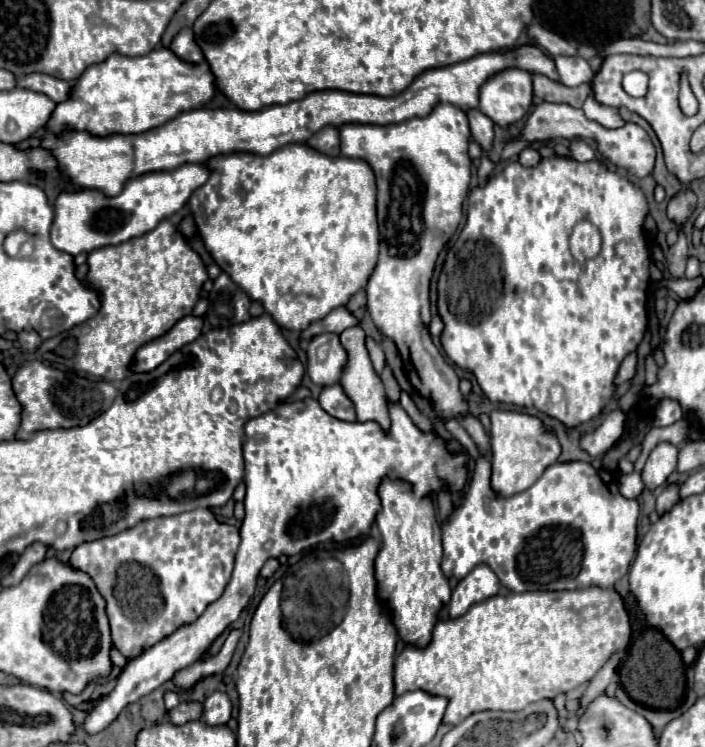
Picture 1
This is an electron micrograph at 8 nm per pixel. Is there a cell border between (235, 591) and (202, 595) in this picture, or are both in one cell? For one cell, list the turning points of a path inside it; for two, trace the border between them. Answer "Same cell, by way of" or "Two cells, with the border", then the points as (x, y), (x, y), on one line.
Two cells, with the border (179, 627), (194, 623), (203, 615), (211, 603), (214, 603), (223, 595), (225, 587), (229, 584), (232, 577), (237, 552)

